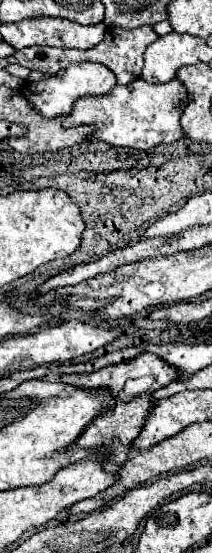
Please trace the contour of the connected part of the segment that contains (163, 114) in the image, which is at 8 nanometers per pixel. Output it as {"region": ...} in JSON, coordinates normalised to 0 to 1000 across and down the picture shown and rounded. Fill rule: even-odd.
{"region":[[[651,141],[594,156],[547,156],[509,170],[396,174],[358,181],[330,210],[311,213],[311,228],[443,224],[462,231],[443,239],[443,250],[528,264],[613,264],[689,271],[858,250],[849,210],[877,195],[877,181],[887,166],[849,145],[802,145],[783,152],[708,152]]]}

